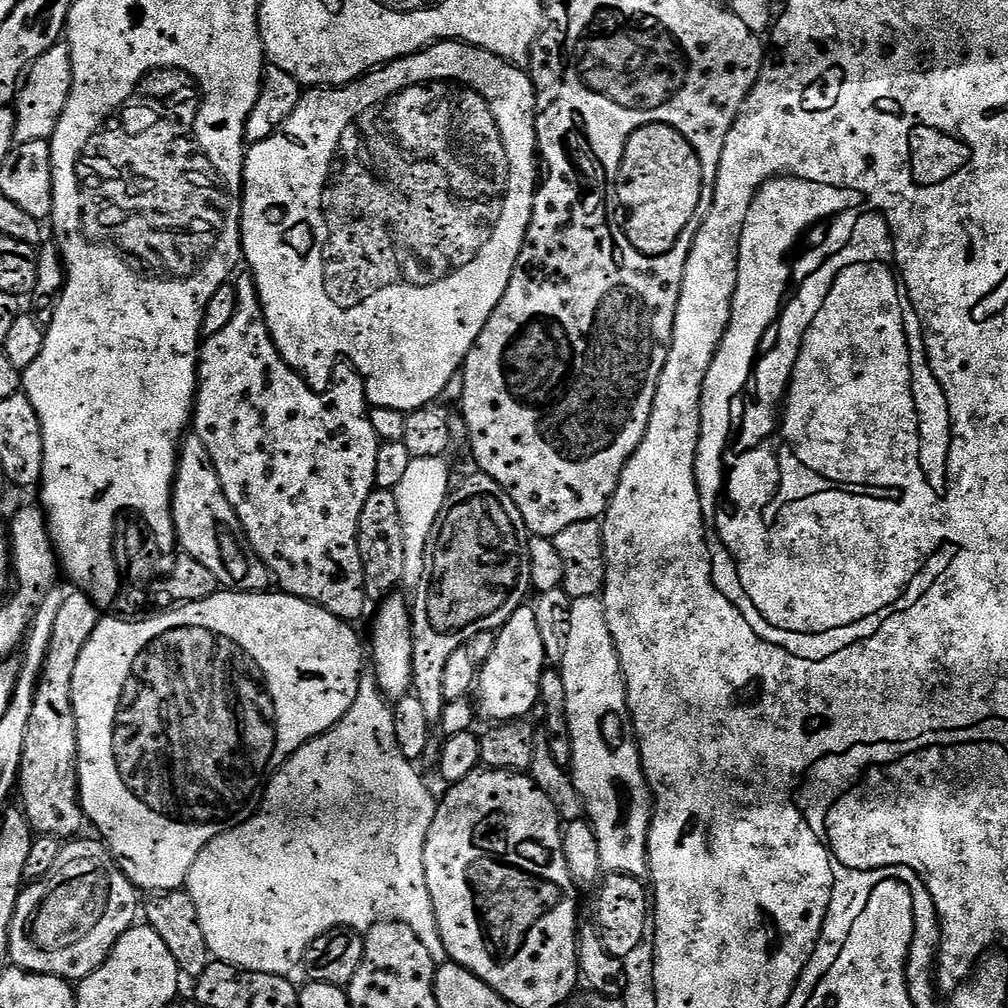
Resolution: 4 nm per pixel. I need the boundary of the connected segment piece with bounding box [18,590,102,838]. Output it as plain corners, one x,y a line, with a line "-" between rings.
83,590
69,591
62,602
62,610
58,610
58,619
54,622
54,638
50,638
50,650
46,654
44,669
36,687
34,711
30,714
30,726
26,730
26,746
22,750
20,775
18,777
18,796
20,792
19,811
23,812
32,827
33,833
45,836
67,838
80,827
85,827
84,809
80,807
80,778
78,775
78,757
80,747
76,737
76,715
72,709
72,679
74,666
78,666
78,658
86,646
86,642
94,634
102,619
101,609
92,597

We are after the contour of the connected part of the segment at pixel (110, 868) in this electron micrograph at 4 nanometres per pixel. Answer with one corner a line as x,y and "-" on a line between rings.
111,855
108,856
80,856
69,864
61,863
44,879
29,883
21,891
8,931
8,954
15,967
79,982
85,980
95,968
102,966
118,938
122,938
122,934
126,934
126,930
138,920
138,889
128,879
127,871

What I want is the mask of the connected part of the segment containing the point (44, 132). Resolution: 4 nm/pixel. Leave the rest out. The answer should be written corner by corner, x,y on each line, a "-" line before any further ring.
67,43
55,44
46,54
42,54
29,67
14,97
14,119
16,140
51,141
60,121
62,110
68,101
68,91
72,85

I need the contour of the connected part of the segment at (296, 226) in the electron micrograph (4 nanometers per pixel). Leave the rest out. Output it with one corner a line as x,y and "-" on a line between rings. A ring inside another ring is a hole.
442,40
429,44
427,48
415,52
412,56
403,56
383,65
352,83
343,86
312,86
301,95
300,101
292,107
290,118
286,118
283,129
275,132
270,138
251,145
244,157
244,205
240,207
240,244
244,248
243,263
248,264
247,271
256,283
256,293
260,295
260,305
264,311
264,321
272,335
274,346
282,354
282,358
303,376
315,392
327,393
328,383
332,380
332,367
339,356
345,356
364,382
366,399
372,408
393,408
405,414
415,408
429,407
439,401
440,395
454,373
461,371
464,359
470,354
474,342
478,342
478,334
490,322
490,314
502,302
502,294
506,294
506,286
510,286
510,278
514,274
514,266
518,262
518,254
524,245
524,239
530,226
534,198
538,194
536,188
536,164
538,168
538,149
536,147
536,88
532,85
531,75
523,67
502,59
480,48
469,44
461,44
455,40
-
436,76
456,76
456,88
462,90
462,80
468,84
476,84
488,100
492,100
492,108
496,108
496,120
500,126
492,126
492,118
486,106
476,100
470,106
484,108
484,114
466,116
458,126
464,130
464,138
472,136
488,136
490,132
504,132
504,140
486,140
488,144
508,144
508,156
512,162
476,162
480,148
464,148
464,146
446,146
444,136
444,118
426,116
422,108
426,108
426,98
416,98
418,90
426,92
426,80
-
410,90
416,100
410,110

